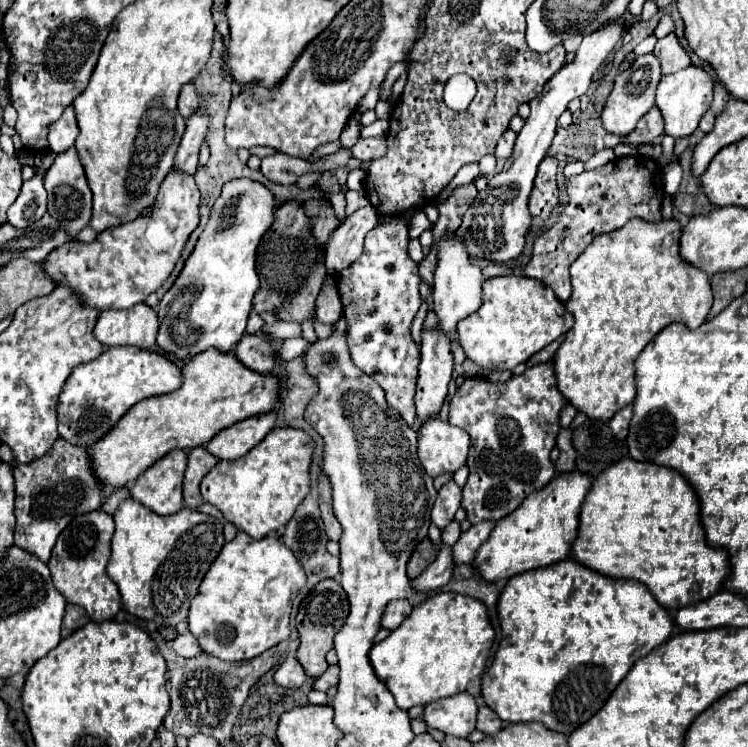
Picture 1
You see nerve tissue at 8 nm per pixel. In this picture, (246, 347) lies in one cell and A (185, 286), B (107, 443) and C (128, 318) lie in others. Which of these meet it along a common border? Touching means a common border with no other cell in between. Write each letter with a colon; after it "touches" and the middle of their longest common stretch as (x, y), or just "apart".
A: touches (237, 342)
B: touches (248, 367)
C: apart

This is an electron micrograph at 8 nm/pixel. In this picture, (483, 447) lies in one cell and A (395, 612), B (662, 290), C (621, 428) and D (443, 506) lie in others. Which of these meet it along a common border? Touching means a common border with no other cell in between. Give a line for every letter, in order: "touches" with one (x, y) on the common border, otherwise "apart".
A: apart
B: touches (556, 385)
C: apart
D: touches (461, 497)

